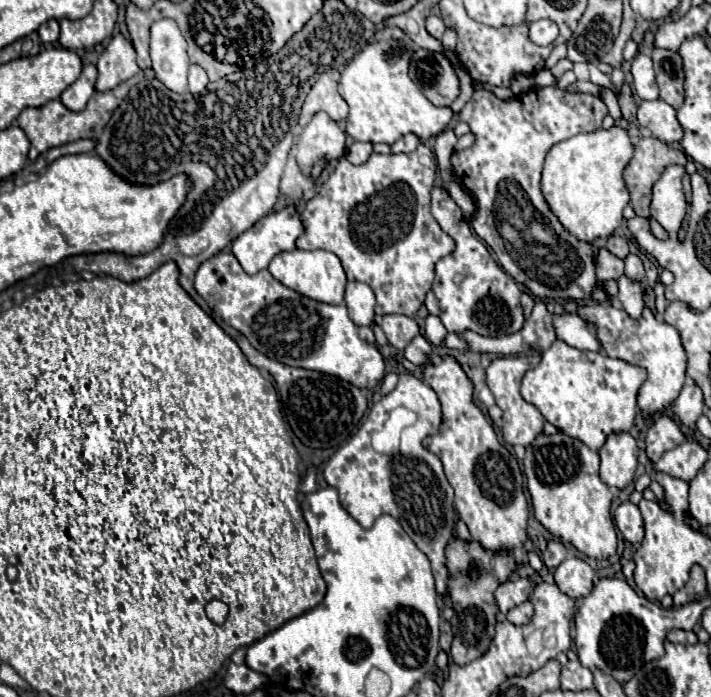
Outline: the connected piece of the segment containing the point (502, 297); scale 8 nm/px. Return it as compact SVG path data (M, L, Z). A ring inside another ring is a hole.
M442 187L432 189L432 215L442 231L448 233L456 243L456 249L436 263L436 277L432 283L432 291L436 293L440 305L440 319L448 333L460 335L462 331L470 329L486 337L504 337L520 331L524 325L520 287L492 259L486 245L472 233L460 207Z

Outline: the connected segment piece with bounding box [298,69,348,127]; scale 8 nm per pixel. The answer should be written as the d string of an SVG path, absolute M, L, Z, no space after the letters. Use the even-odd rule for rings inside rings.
M336 69L324 71L318 77L318 81L312 85L312 89L302 105L302 113L300 113L300 121L298 121L302 127L312 119L312 115L316 111L326 111L334 121L346 119L348 103L338 93L338 81L340 81L340 73Z

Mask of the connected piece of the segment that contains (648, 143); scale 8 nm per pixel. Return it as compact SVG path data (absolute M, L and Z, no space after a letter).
M640 137L640 141L634 145L634 157L630 159L626 171L624 171L624 181L626 181L626 187L630 191L630 205L634 207L636 215L640 217L646 217L650 219L650 227L652 227L652 233L658 237L658 239L668 239L668 233L664 231L664 227L660 223L656 223L652 217L650 217L650 199L652 199L652 185L658 181L660 173L664 171L666 165L670 163L678 163L678 165L686 165L686 155L682 149L674 149L670 147L668 143L656 139L656 137Z

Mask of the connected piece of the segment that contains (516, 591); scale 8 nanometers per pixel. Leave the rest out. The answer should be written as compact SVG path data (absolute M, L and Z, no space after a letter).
M510 579L508 583L500 585L496 589L496 603L500 607L502 613L506 613L508 609L516 607L516 605L522 605L524 601L528 601L532 595L532 585L528 579Z

